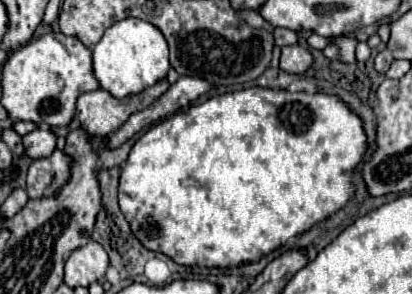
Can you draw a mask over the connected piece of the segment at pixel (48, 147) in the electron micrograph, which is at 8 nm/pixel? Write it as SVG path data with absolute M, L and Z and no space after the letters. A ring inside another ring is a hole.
M34 129L32 133L24 135L22 141L26 147L26 155L30 159L50 157L56 149L56 135L50 129Z

